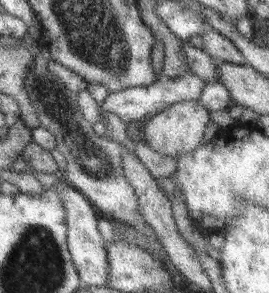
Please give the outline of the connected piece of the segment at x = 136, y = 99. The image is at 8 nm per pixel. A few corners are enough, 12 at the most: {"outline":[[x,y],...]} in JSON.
{"outline":[[183,73],[111,92],[100,104],[124,123],[180,101],[198,100],[206,82]]}

